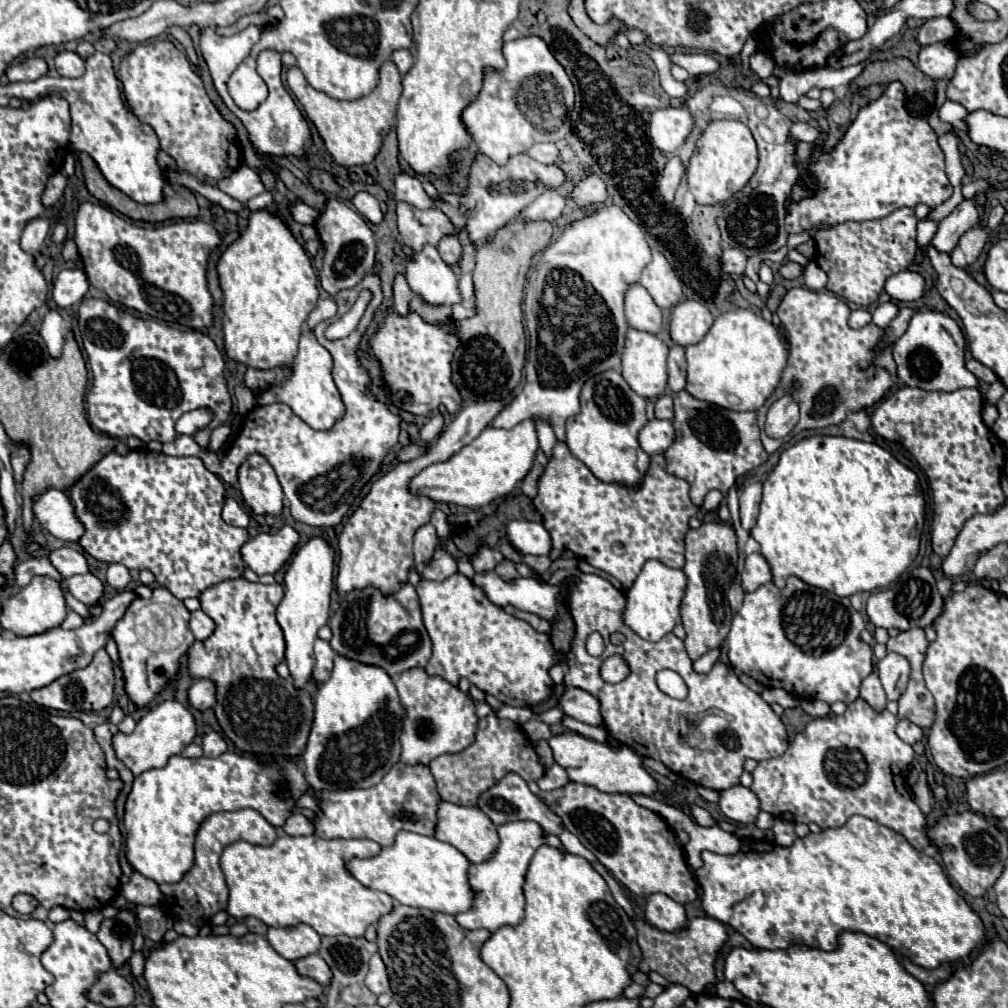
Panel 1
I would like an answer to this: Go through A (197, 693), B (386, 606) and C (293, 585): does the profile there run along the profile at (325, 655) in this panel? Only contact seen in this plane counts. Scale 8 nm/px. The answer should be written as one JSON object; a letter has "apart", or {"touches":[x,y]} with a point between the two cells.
{"A":"apart","B":{"touches":[332,647]},"C":{"touches":[314,658]}}

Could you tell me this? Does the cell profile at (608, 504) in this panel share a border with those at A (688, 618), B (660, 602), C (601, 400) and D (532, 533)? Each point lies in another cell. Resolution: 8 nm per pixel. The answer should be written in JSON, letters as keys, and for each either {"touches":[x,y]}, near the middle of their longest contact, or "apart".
{"A":{"touches":[684,547]},"B":{"touches":[644,564]},"C":{"touches":[603,480]},"D":{"touches":[550,536]}}

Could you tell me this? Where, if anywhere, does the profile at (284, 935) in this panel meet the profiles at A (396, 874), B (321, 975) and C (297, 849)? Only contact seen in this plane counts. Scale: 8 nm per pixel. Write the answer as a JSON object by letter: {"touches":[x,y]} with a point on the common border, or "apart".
{"A":"apart","B":{"touches":[305,956]},"C":{"touches":[297,924]}}

